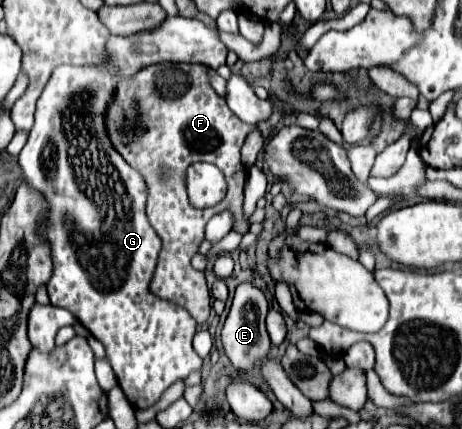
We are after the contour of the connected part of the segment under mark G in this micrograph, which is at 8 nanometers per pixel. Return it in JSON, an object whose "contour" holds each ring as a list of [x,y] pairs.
{"contour":[[[167,17],[167,21],[147,33],[117,37],[111,35],[107,49],[113,63],[103,69],[77,69],[61,65],[53,71],[45,85],[35,113],[35,125],[29,133],[29,141],[19,153],[19,165],[23,169],[23,183],[31,185],[33,191],[41,193],[47,201],[43,213],[41,235],[51,247],[53,275],[47,283],[47,293],[53,305],[71,311],[89,333],[99,339],[107,351],[107,359],[117,375],[119,387],[123,389],[129,403],[135,409],[147,409],[159,401],[163,391],[175,381],[201,371],[203,359],[195,353],[191,339],[195,335],[195,319],[175,303],[163,301],[149,293],[149,281],[155,271],[157,255],[161,251],[159,235],[149,227],[145,217],[147,187],[139,171],[129,167],[125,159],[111,147],[111,141],[103,127],[103,113],[119,79],[133,75],[147,63],[157,61],[183,61],[201,63],[217,69],[225,63],[229,49],[219,37],[217,27],[209,27],[197,19]]]}

